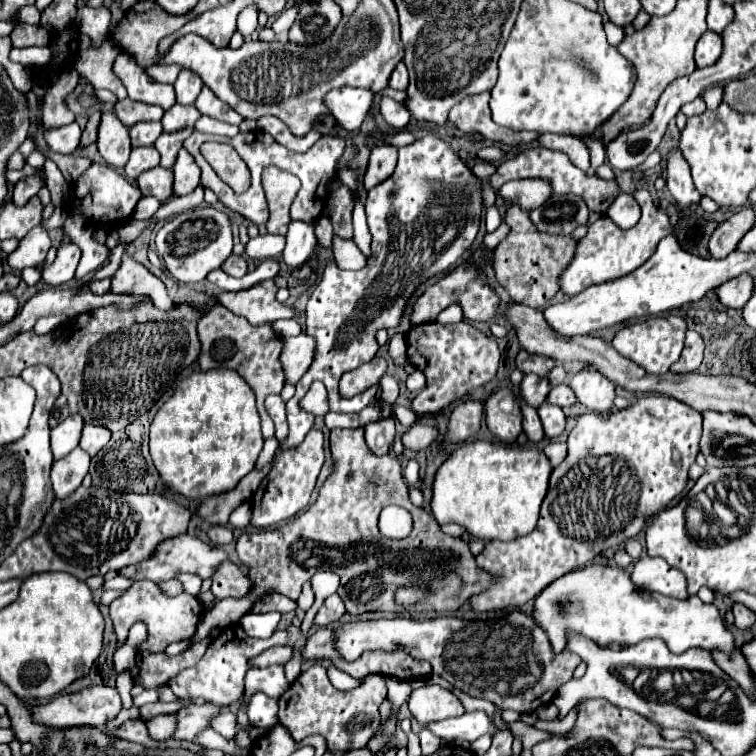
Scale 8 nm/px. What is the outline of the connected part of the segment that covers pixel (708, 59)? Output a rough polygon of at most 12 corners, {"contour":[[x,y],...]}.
{"contour":[[705,31],[697,41],[695,63],[707,67],[719,61],[721,35]]}

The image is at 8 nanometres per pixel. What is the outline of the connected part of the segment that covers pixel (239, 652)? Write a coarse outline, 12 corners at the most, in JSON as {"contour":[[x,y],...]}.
{"contour":[[223,629],[203,659],[167,681],[177,697],[229,707],[243,697],[247,657],[287,645]]}

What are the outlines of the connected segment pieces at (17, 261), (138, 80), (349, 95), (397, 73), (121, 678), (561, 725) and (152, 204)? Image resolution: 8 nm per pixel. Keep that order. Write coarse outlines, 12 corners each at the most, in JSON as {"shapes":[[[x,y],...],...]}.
{"shapes":[[[45,205],[41,223],[7,255],[15,271],[35,267],[45,259],[51,241],[43,223],[55,211]],[[119,53],[113,71],[129,99],[169,109],[173,85],[153,81],[131,55]],[[331,89],[323,103],[347,129],[359,129],[373,93]],[[397,63],[389,77],[389,87],[407,89],[405,63]],[[131,669],[117,673],[115,683],[123,709],[133,705]],[[577,708],[571,709],[562,720],[537,720],[536,729],[566,733],[575,724]],[[143,197],[133,217],[149,219],[159,207],[155,197]]]}

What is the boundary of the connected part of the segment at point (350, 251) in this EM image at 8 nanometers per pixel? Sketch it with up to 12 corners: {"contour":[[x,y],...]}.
{"contour":[[333,235],[339,269],[361,269],[367,261],[351,239]]}

